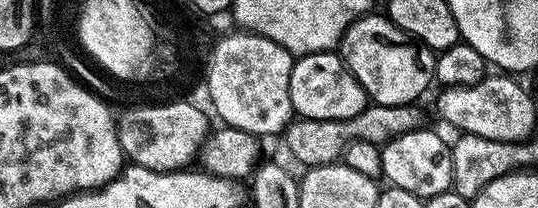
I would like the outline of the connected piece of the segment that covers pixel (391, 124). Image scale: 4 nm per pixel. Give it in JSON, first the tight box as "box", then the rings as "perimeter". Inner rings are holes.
{"box":[282,103,425,166],"perimeter":[[[369,103],[354,118],[345,120],[306,120],[293,119],[292,123],[284,129],[282,141],[288,147],[288,152],[303,166],[319,166],[322,164],[335,164],[341,159],[342,153],[349,144],[355,140],[370,142],[377,146],[389,144],[394,138],[402,134],[417,132],[425,127],[424,116],[419,112],[416,104],[403,104],[402,106],[382,106]]]}

